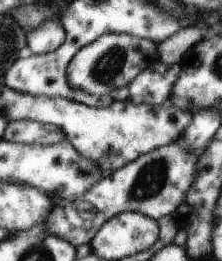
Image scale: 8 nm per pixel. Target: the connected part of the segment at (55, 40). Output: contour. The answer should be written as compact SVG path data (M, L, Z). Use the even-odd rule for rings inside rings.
M48 20L36 29L28 31L26 37L30 51L40 55L56 51L67 39L67 34L60 22Z

